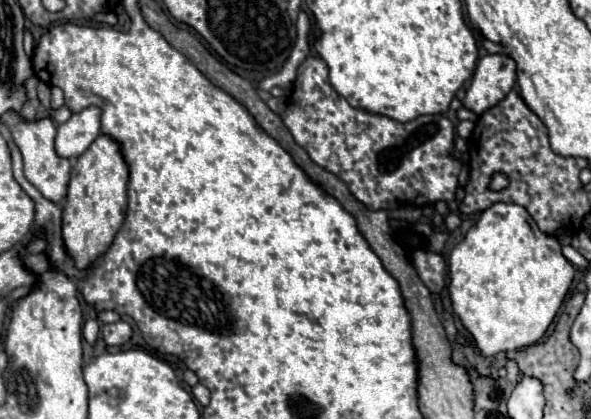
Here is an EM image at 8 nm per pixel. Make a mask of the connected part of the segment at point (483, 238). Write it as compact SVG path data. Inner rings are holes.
M494 203L482 211L476 225L454 247L450 255L448 293L452 309L460 317L464 329L472 335L474 345L488 357L500 351L514 351L542 339L554 321L574 279L572 263L562 255L562 247L554 235L542 233L530 213L516 203Z

